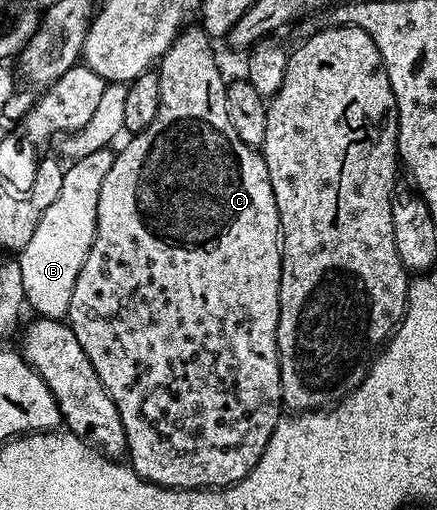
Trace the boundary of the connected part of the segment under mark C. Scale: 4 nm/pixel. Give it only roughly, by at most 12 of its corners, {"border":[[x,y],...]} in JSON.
{"border":[[201,26],[115,154],[68,324],[157,487],[284,411],[282,244]]}

